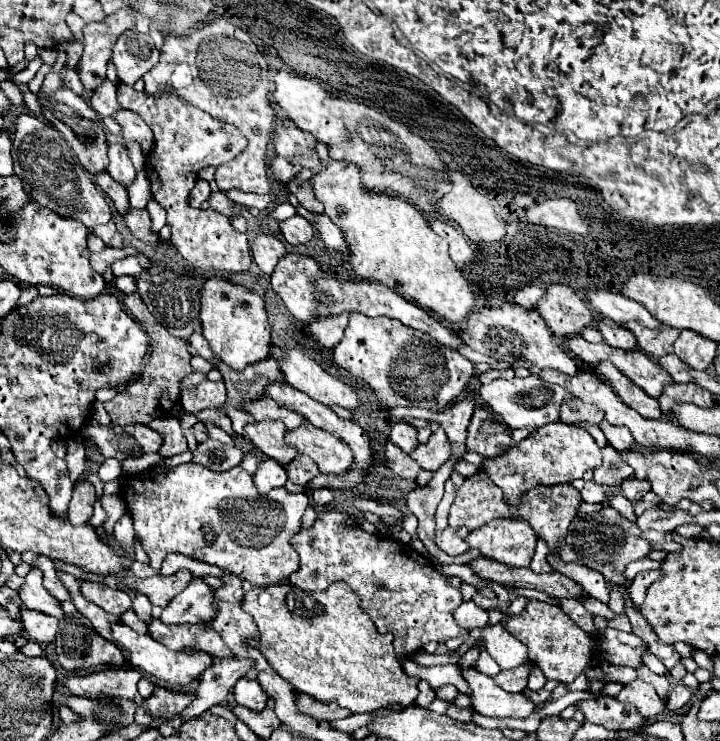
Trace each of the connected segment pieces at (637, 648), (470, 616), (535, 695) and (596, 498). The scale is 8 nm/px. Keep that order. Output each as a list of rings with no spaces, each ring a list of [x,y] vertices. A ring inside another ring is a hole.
[[[605,629],[601,635],[601,653],[613,665],[623,665],[637,669],[641,665],[641,653],[647,651],[645,643],[633,633],[623,633],[617,629]]]
[[[465,601],[461,603],[461,607],[453,613],[453,617],[457,619],[457,623],[465,629],[473,629],[473,627],[487,627],[489,625],[489,615],[483,607],[479,607],[473,601]]]
[[[542,688],[536,692],[532,692],[529,689],[525,689],[523,694],[526,695],[535,704],[542,704],[552,701],[552,693]]]
[[[587,481],[585,487],[583,487],[583,491],[581,491],[581,495],[583,495],[585,503],[601,503],[601,501],[607,499],[605,489],[601,485],[597,485],[595,481]]]

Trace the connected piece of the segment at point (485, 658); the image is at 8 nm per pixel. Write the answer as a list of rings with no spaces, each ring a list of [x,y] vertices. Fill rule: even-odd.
[[[481,653],[479,659],[475,661],[475,667],[477,667],[477,671],[487,673],[487,675],[497,675],[497,671],[501,671],[499,665],[497,665],[497,661],[489,653]]]

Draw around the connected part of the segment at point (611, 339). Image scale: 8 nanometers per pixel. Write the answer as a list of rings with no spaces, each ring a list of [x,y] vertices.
[[[599,319],[597,327],[605,339],[607,345],[623,349],[623,351],[635,351],[637,349],[637,341],[635,335],[631,331],[627,331],[625,327],[609,321],[609,319]]]

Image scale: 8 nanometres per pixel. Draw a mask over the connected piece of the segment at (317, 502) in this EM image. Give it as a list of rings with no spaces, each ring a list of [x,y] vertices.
[[[313,489],[311,491],[311,505],[321,509],[323,505],[333,501],[333,491],[331,489]]]

